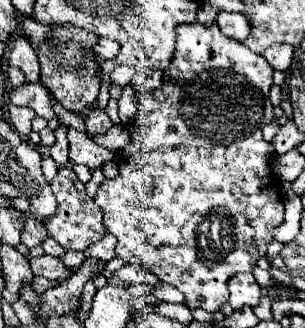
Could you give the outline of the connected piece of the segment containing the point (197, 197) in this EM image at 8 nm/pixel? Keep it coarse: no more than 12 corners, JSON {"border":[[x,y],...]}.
{"border":[[183,24],[95,202],[217,312],[283,222],[273,72]]}

